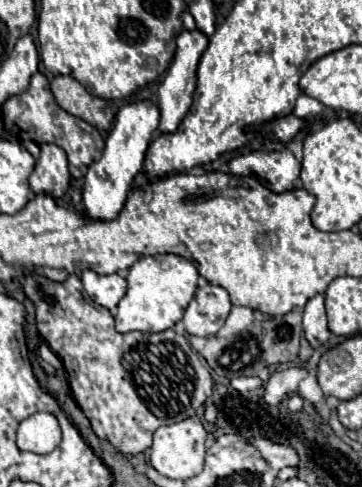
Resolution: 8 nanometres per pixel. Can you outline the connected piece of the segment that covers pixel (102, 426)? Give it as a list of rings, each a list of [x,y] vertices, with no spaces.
[[[36,274],[26,276],[24,292],[36,304],[38,332],[60,356],[68,374],[72,394],[90,420],[96,436],[108,440],[124,456],[146,452],[152,446],[152,434],[156,428],[176,424],[180,420],[186,420],[188,416],[194,416],[196,410],[204,406],[204,402],[212,396],[214,380],[184,336],[176,334],[174,330],[166,330],[160,334],[146,334],[144,340],[142,332],[116,332],[110,312],[106,308],[102,310],[94,306],[94,302],[86,296],[78,276],[68,276],[68,280],[62,284],[50,282]]]

